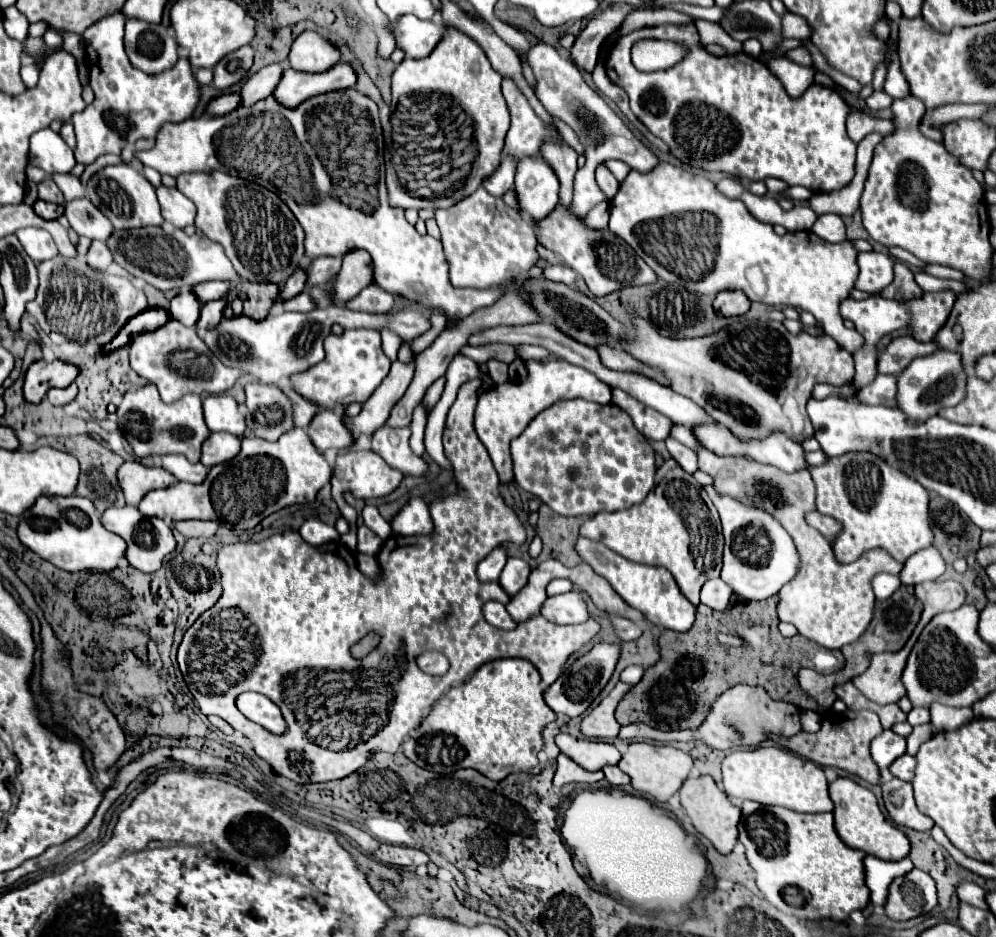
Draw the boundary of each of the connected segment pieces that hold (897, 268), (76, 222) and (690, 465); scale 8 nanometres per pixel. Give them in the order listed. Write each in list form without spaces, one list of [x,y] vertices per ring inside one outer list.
[[[896,262],[894,264],[894,280],[880,294],[884,298],[906,302],[906,300],[912,300],[912,298],[920,298],[924,292],[914,282],[914,274],[908,270],[908,266],[904,262]]]
[[[76,198],[68,202],[64,214],[80,236],[90,240],[106,240],[108,234],[112,234],[112,224],[88,198]]]
[[[668,438],[666,440],[668,452],[672,454],[672,458],[690,474],[694,474],[698,470],[698,462],[696,462],[696,452],[688,450],[684,444],[680,444],[676,438]]]

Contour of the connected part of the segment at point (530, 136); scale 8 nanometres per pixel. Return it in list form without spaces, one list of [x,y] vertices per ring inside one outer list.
[[[512,80],[502,82],[502,94],[506,104],[510,104],[512,116],[512,124],[506,134],[506,148],[502,154],[514,156],[516,160],[528,154],[540,154],[540,138],[544,138],[548,130],[540,126],[540,118],[536,118],[526,96],[514,86]]]

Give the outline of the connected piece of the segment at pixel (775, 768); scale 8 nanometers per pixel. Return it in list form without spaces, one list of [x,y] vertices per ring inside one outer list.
[[[764,746],[756,750],[736,750],[722,760],[724,792],[732,800],[756,800],[760,804],[784,806],[799,813],[832,812],[834,804],[828,796],[828,780],[824,770],[780,746]]]

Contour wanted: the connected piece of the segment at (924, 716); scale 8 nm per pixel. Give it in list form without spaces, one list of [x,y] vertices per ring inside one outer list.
[[[914,708],[910,714],[908,714],[908,722],[912,726],[918,726],[918,724],[928,724],[930,722],[930,712],[926,708]]]

